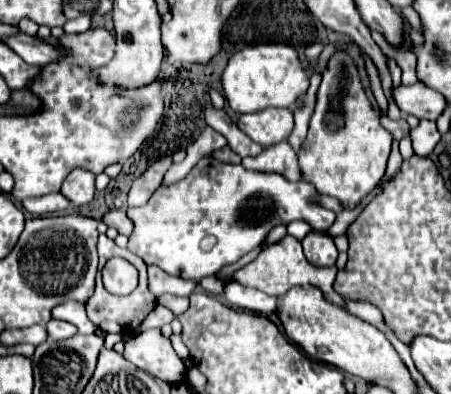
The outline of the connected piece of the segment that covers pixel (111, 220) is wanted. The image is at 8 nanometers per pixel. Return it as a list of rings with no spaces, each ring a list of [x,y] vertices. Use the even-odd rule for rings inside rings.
[[[114,209],[114,211],[106,213],[104,223],[108,227],[118,229],[118,233],[122,233],[122,235],[132,235],[132,223],[130,223],[130,217],[126,215],[124,209]]]

